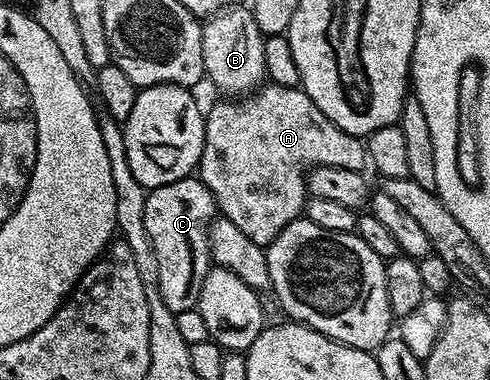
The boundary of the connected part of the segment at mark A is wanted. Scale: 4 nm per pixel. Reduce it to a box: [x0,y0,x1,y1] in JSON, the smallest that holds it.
[197,84,368,247]

